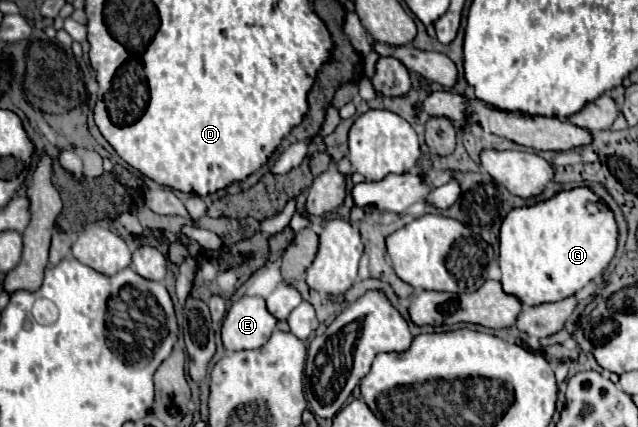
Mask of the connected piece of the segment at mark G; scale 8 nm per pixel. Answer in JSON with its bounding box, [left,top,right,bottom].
[500,188,618,306]

